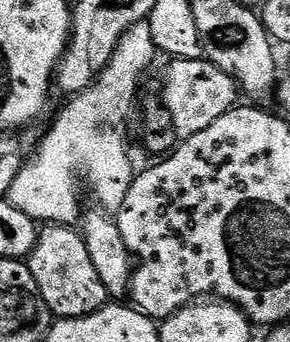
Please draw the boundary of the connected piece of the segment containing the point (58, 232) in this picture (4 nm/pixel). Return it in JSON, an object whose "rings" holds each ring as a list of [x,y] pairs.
{"rings":[[[50,223],[38,234],[36,247],[28,258],[40,295],[55,318],[87,317],[108,304],[106,288],[92,267],[81,232],[65,223]]]}

